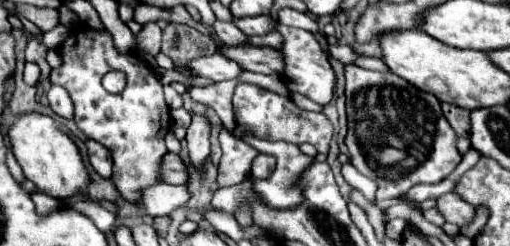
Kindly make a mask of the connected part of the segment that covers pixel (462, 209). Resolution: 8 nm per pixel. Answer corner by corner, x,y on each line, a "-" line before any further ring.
454,191
440,195
436,199
436,209
442,213
442,217
448,223
454,223
458,227
470,223
474,217
474,207
468,207
468,203
464,203
460,195
456,195

